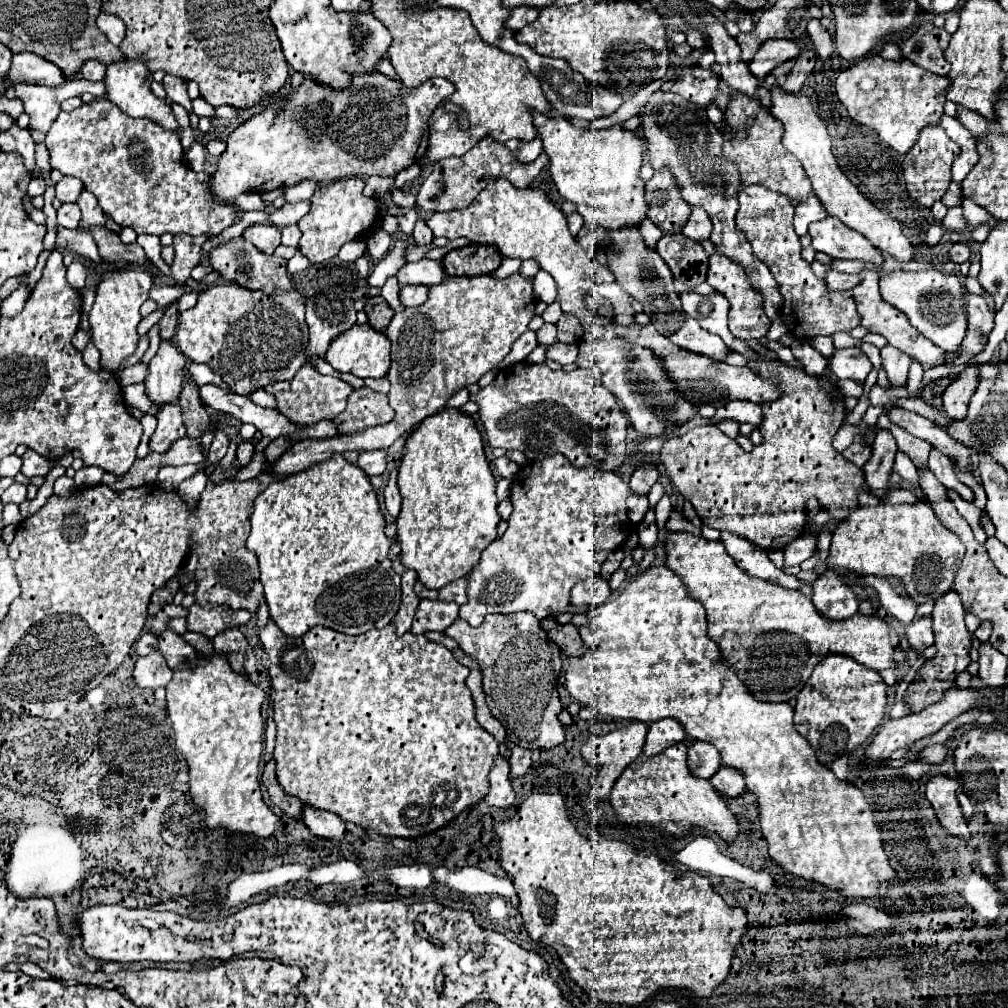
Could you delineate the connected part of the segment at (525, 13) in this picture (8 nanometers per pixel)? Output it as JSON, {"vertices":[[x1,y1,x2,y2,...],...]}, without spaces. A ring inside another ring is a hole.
{"vertices":[[514,8,514,10,510,12,510,16,508,16,508,20,506,20,504,26,506,26,508,30,516,32,516,30,524,28,526,24,534,22,536,16,538,16,538,10,536,10,536,8]]}

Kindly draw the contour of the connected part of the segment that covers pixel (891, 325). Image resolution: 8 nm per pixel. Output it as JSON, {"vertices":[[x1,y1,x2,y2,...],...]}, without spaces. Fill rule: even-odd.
{"vertices":[[862,270,864,282,858,284,856,288,852,288,854,292,854,300,858,306,858,312,862,316,862,326,868,332,876,332,882,334,890,346,902,350,904,354,910,354,910,358,918,360,922,366,932,368,932,366,942,366,946,364,946,352,942,348,938,348,936,344,932,344,930,340,926,340,922,334,918,334,918,330,906,320,906,316,902,316,902,312,890,308,890,304,886,304,878,292,878,274,874,270]]}

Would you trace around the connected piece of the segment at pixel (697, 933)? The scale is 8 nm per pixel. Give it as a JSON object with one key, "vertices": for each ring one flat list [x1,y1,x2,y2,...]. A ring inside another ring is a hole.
{"vertices":[[532,794,520,808,518,814,512,820,496,824,496,834,500,836,500,862,502,868,512,876,514,888,520,898,520,914,524,920,524,928,528,936,534,942,544,942,546,946,554,948,562,960,562,964,568,970,568,976,584,988,594,1000,600,1002,614,1002,614,1004,626,1004,626,1006,636,1006,644,1002,648,996,652,996,660,988,688,988,696,996,710,998,714,988,722,984,730,972,734,950,740,944,742,936,748,930,748,920,746,914,740,908,730,908,722,896,710,886,706,876,700,876,698,872,678,872,670,864,662,862,654,852,636,852,630,844,618,842,618,840,608,840,604,836,598,836,598,840,588,840,580,836,570,822,566,814,566,804,560,794]]}

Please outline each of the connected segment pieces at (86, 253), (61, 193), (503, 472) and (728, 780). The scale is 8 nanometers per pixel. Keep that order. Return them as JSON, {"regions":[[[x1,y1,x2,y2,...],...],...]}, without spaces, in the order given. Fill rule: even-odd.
{"regions":[[[58,226,56,246,60,252,72,252,72,254,90,258,96,264,102,264,102,256,98,254,98,246,94,242,94,236,90,232,82,232,80,228,68,230,68,228]],[[64,176,64,178,56,184,56,198,58,198,60,202,78,202,82,190,84,190,82,180,72,178,72,176,68,176,68,178]],[[508,456,496,458,496,460,494,460,494,466,496,466,496,470,500,472,500,476,502,476,502,478,508,478,508,480,518,472,518,464,514,464,512,460,508,460]],[[718,768,718,772,710,778,710,784,718,790,718,794,726,798,740,796,746,790,742,772,734,772,734,768]]]}

